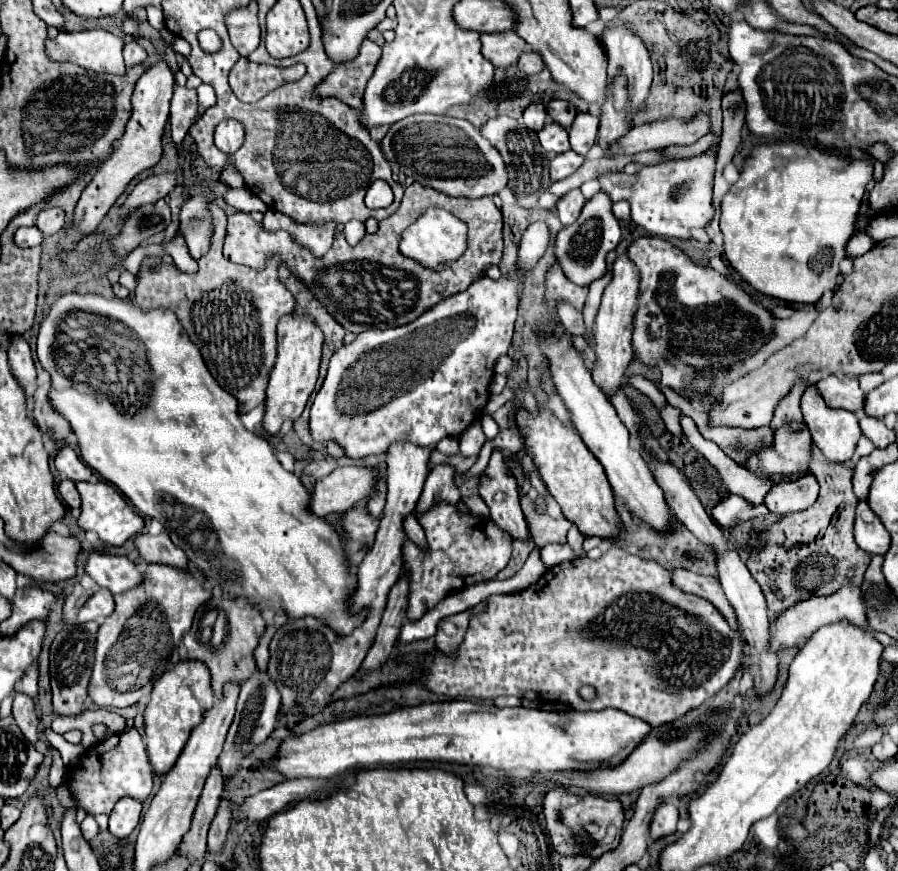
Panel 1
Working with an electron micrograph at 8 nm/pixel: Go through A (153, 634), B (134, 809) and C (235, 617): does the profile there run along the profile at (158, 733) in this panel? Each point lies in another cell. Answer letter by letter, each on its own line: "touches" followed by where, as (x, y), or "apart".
A: touches (161, 676)
B: apart
C: touches (209, 673)

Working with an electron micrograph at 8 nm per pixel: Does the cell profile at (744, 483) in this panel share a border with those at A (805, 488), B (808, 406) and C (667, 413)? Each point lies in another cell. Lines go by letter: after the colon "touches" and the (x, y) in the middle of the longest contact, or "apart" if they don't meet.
A: touches (766, 492)
B: apart
C: touches (679, 423)

